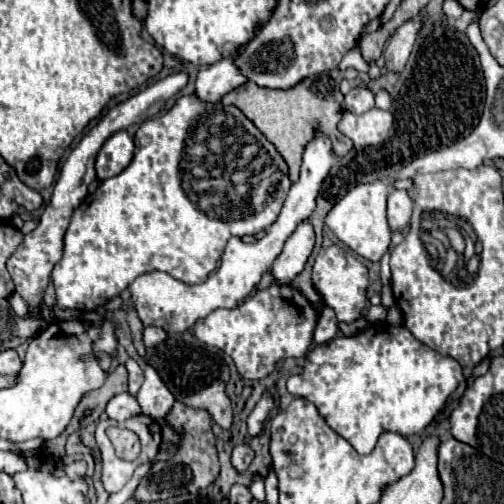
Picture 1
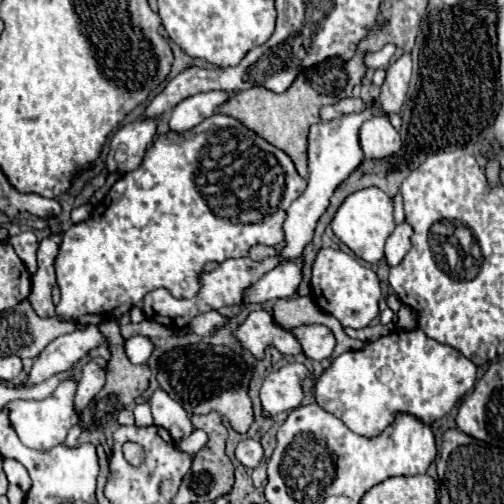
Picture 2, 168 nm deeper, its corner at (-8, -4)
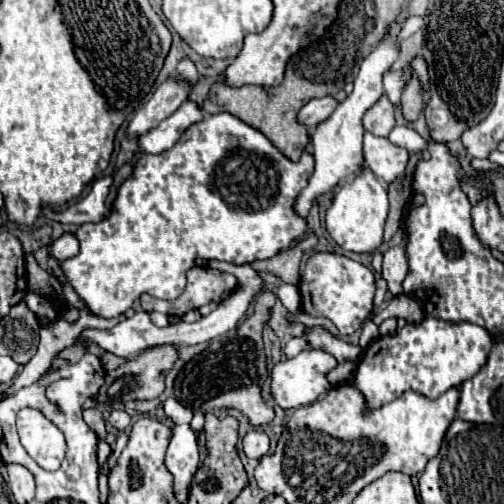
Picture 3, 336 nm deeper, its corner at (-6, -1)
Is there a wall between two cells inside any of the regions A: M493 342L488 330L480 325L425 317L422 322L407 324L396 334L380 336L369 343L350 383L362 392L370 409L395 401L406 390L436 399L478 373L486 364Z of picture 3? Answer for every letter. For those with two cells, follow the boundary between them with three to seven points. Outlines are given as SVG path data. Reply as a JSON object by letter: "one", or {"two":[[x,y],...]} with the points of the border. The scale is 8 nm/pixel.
{"A":"one"}

